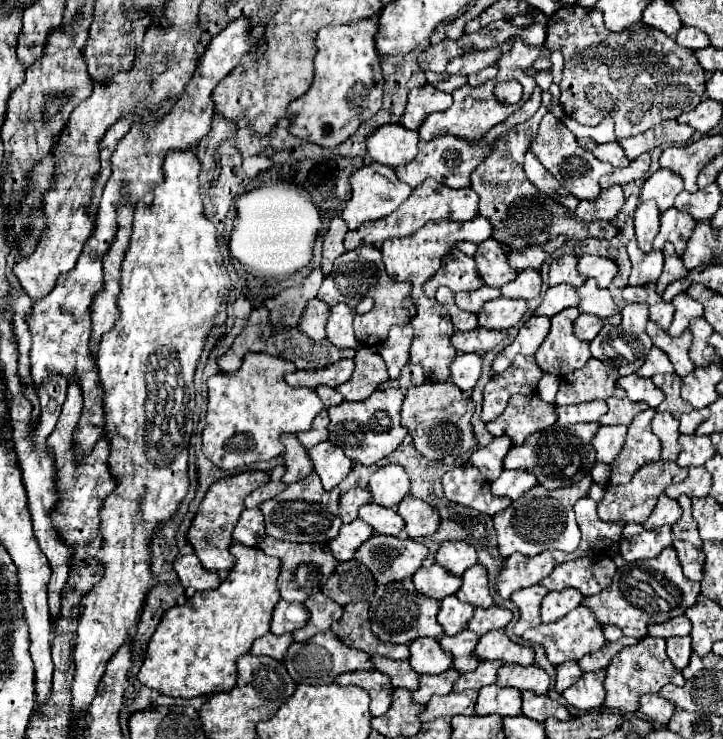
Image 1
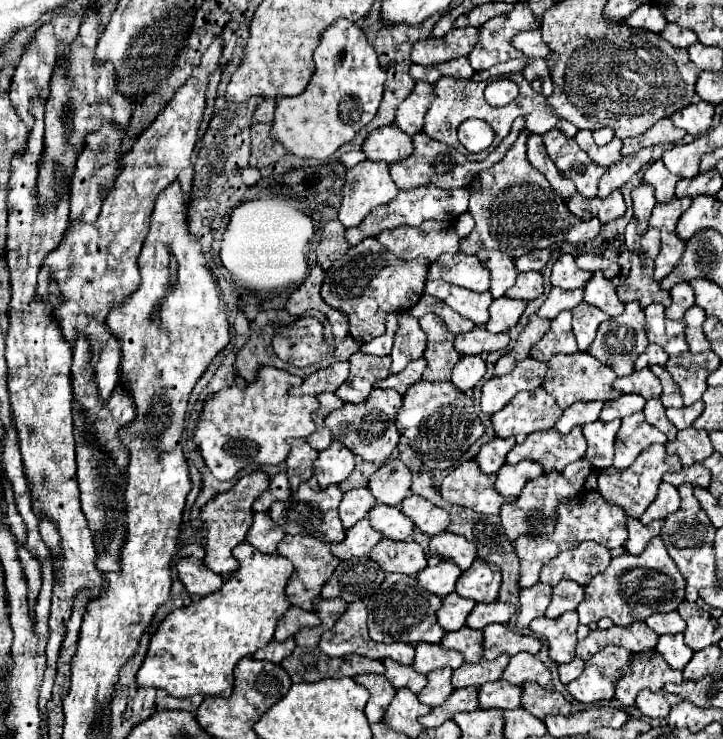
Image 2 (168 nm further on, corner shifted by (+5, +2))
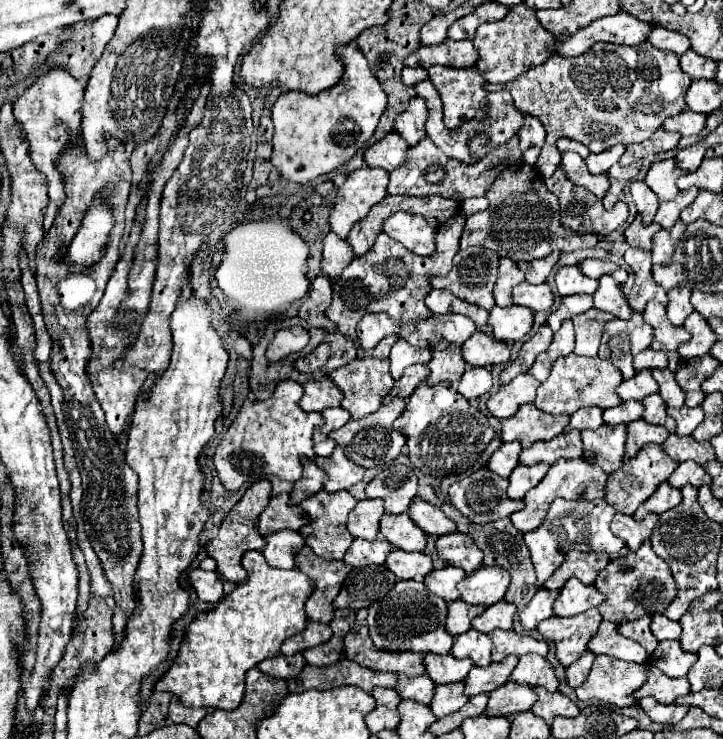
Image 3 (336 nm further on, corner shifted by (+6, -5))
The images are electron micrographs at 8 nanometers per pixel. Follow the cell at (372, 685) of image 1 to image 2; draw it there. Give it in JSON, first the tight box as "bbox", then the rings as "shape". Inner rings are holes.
{"bbox":[355,675,395,723],"shape":[[[359,675],[359,677],[355,677],[355,681],[361,683],[371,695],[367,701],[367,707],[365,707],[367,719],[371,723],[379,723],[383,719],[387,705],[391,703],[391,699],[395,695],[395,687],[383,675]]]}

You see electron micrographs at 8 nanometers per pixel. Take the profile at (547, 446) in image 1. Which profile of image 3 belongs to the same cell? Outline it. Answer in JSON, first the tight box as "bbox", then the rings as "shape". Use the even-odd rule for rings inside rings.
{"bbox":[518,430,582,466],"shape":[[[578,430],[572,432],[564,432],[548,442],[536,442],[530,448],[524,448],[520,452],[518,462],[524,466],[532,466],[538,462],[546,462],[546,464],[554,464],[558,460],[574,460],[574,458],[582,458],[582,438]]]}

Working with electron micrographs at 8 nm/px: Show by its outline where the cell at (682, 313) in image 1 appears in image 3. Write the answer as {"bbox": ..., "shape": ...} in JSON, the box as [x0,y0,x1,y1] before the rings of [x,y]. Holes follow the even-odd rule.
{"bbox":[668,288,694,326],"shape":[[[672,288],[668,290],[668,320],[674,324],[674,326],[682,326],[686,316],[690,316],[694,312],[692,304],[690,304],[690,290],[686,288]]]}

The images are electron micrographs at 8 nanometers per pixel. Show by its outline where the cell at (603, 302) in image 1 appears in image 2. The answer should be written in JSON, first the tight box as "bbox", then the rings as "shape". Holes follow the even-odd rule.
{"bbox":[583,273,625,317],"shape":[[[595,273],[591,277],[591,281],[585,285],[583,301],[587,301],[589,305],[599,307],[609,317],[617,317],[625,309],[625,303],[621,303],[617,293],[615,293],[615,285],[609,279],[605,279],[603,273]]]}

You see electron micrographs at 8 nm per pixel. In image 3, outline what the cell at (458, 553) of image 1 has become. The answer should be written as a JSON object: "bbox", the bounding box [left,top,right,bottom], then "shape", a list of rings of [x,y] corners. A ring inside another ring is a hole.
{"bbox":[436,532,482,574],"shape":[[[460,532],[440,536],[436,540],[436,554],[450,566],[462,568],[466,574],[472,574],[482,566],[482,552],[476,548],[470,536]]]}

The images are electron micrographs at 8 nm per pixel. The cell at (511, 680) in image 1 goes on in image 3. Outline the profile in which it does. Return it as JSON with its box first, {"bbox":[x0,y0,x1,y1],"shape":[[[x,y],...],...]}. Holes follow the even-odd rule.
{"bbox":[510,654,558,692],"shape":[[[536,654],[520,656],[518,666],[510,674],[510,680],[526,686],[542,686],[548,692],[556,692],[558,688],[558,678],[554,676],[552,666],[546,662],[546,658]]]}

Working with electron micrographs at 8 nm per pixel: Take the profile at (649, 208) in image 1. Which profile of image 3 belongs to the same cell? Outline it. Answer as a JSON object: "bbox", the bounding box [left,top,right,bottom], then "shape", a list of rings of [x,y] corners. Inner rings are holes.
{"bbox":[630,182,658,226],"shape":[[[632,182],[630,192],[632,192],[632,200],[634,200],[636,208],[638,208],[638,214],[642,216],[644,226],[648,226],[654,220],[654,214],[658,210],[656,194],[644,182]]]}

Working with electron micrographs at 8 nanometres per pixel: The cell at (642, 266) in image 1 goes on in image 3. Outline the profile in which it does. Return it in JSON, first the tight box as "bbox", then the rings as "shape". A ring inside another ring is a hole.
{"bbox":[624,216,660,250],"shape":[[[640,216],[634,218],[634,222],[626,228],[624,236],[626,236],[626,242],[634,248],[642,248],[642,250],[650,250],[652,248],[652,236],[660,230],[660,224],[652,222],[650,226],[644,226]]]}

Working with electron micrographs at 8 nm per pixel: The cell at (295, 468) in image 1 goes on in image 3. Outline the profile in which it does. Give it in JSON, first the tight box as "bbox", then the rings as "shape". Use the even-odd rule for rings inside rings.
{"bbox":[290,458,324,504],"shape":[[[302,458],[302,468],[304,474],[298,482],[294,482],[294,488],[290,492],[290,502],[292,504],[300,504],[300,500],[316,494],[318,490],[322,490],[322,482],[324,482],[324,470],[320,470],[316,466],[314,460]]]}

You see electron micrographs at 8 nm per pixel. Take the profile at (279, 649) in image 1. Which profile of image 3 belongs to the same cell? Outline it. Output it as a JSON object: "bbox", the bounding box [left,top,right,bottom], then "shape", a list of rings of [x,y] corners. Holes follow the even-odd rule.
{"bbox":[258,654,304,678],"shape":[[[292,654],[292,656],[272,656],[264,662],[258,664],[260,670],[264,670],[268,676],[276,676],[276,678],[292,678],[296,674],[300,674],[302,666],[304,666],[304,656],[302,654]]]}

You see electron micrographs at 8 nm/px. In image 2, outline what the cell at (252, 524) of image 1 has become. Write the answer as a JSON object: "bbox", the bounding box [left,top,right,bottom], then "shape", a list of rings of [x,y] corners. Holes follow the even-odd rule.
{"bbox":[247,513,285,555],"shape":[[[267,513],[253,515],[253,527],[247,533],[247,543],[253,543],[255,549],[259,549],[265,555],[275,555],[277,543],[283,537],[285,537],[285,531],[277,527]]]}

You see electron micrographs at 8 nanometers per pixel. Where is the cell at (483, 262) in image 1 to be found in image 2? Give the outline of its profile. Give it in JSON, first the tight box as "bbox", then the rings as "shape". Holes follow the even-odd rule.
{"bbox":[477,249,519,299],"shape":[[[483,249],[481,253],[477,253],[477,257],[491,271],[491,289],[489,289],[491,295],[495,299],[505,295],[505,291],[515,285],[515,279],[519,273],[513,259],[505,253],[493,251],[493,249]]]}

